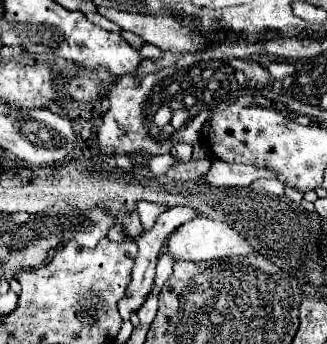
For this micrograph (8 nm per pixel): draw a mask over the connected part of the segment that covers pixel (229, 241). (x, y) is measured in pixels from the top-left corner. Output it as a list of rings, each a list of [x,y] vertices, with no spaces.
[[[195,217],[193,221],[181,225],[177,231],[173,231],[165,241],[165,253],[169,253],[175,261],[209,261],[209,259],[221,259],[221,257],[233,257],[233,255],[249,255],[255,253],[253,247],[229,225],[221,221],[213,221],[207,217]]]

